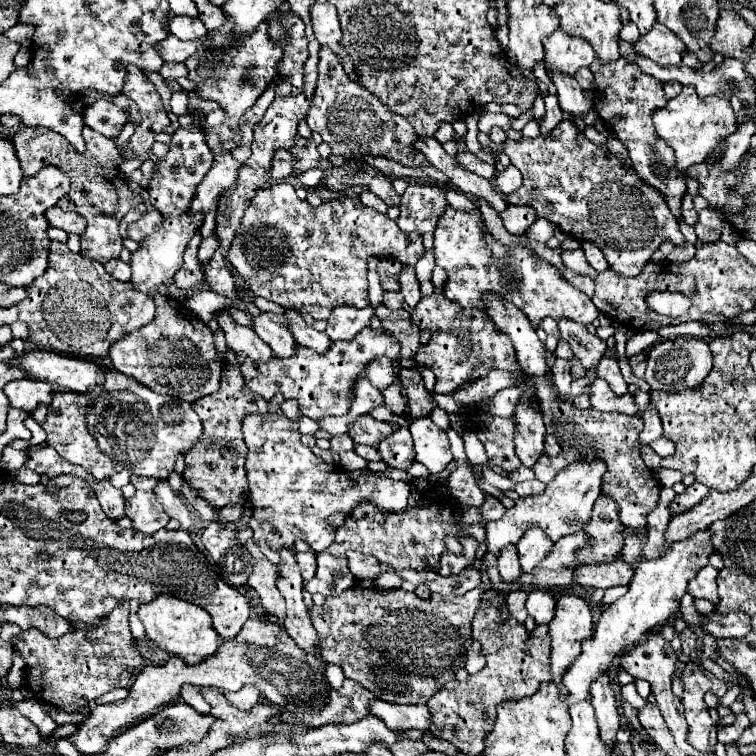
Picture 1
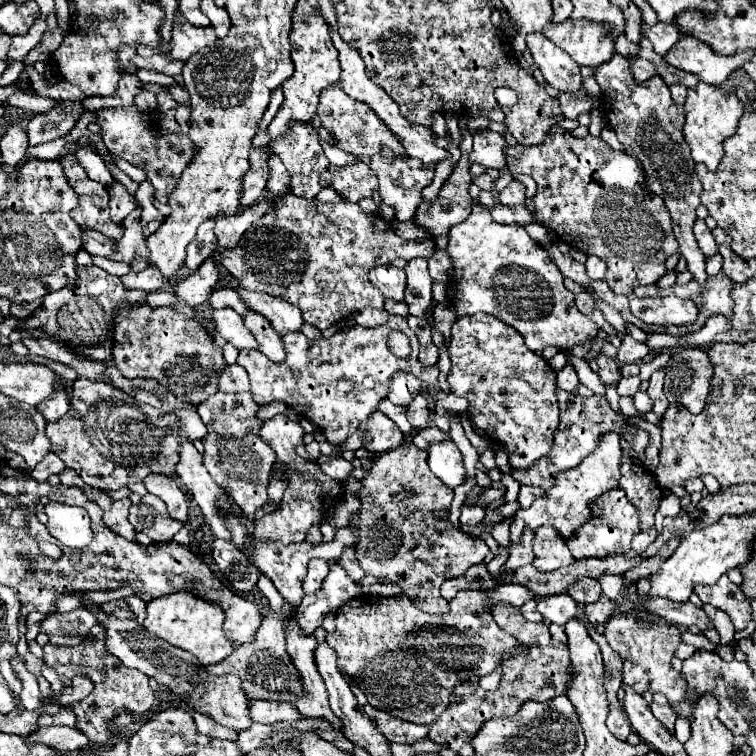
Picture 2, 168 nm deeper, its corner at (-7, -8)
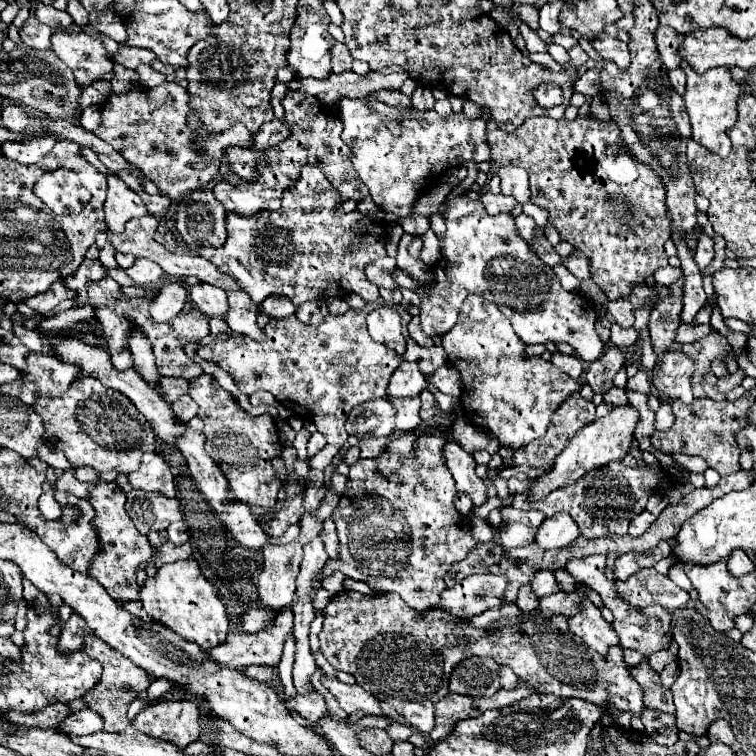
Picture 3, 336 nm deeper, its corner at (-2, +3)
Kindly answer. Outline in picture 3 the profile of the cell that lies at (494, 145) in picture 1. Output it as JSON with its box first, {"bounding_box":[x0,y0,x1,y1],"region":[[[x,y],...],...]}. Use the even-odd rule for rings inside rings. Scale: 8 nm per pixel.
{"bounding_box":[338,99,490,211],"region":[[[346,99],[338,101],[340,119],[344,123],[342,141],[350,147],[350,157],[358,177],[370,189],[374,203],[388,211],[414,207],[430,183],[430,179],[443,175],[466,161],[490,161],[490,147],[486,143],[486,121],[468,119],[466,113],[438,115],[434,109],[418,111],[414,107],[398,109],[388,107],[376,99]],[[376,111],[376,113],[372,113]],[[386,119],[400,125],[400,135],[394,137],[386,125]]]}

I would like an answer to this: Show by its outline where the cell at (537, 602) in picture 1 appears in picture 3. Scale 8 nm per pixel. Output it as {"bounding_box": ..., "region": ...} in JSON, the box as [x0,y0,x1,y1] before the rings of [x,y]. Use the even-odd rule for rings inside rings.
{"bounding_box":[530,569,558,597],"region":[[[540,569],[534,573],[532,581],[530,581],[536,597],[544,597],[544,595],[552,595],[552,593],[558,593],[558,583],[556,583],[556,577],[554,573],[546,571],[546,569]]]}

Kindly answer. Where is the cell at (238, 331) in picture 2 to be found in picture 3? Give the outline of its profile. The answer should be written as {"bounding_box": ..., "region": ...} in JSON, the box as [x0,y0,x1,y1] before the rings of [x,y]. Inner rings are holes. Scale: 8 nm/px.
{"bounding_box":[190,283,226,319],"region":[[[198,283],[194,287],[190,287],[190,301],[208,317],[218,317],[222,319],[226,315],[226,291],[218,289],[214,285],[208,283]]]}

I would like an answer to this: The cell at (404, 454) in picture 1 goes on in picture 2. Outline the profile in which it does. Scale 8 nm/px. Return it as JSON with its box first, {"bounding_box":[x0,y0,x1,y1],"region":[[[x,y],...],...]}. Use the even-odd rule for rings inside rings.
{"bounding_box":[351,442,489,614],"region":[[[405,442],[391,452],[379,454],[373,462],[373,468],[365,474],[363,488],[357,492],[357,498],[363,502],[363,506],[357,514],[351,516],[351,524],[355,524],[359,530],[359,542],[355,546],[355,552],[357,552],[357,560],[359,560],[361,568],[367,574],[379,578],[379,582],[399,584],[419,610],[429,612],[429,614],[447,612],[449,604],[439,594],[439,588],[443,584],[441,580],[457,578],[457,576],[465,574],[465,570],[469,566],[481,564],[483,558],[489,554],[489,548],[487,548],[485,540],[471,538],[471,536],[455,530],[451,526],[451,522],[447,522],[447,518],[443,518],[443,522],[439,522],[433,516],[435,508],[449,508],[451,506],[453,490],[431,474],[429,466],[427,466],[427,452],[419,450],[411,442]],[[409,490],[415,490],[413,498],[405,498],[405,494]]]}

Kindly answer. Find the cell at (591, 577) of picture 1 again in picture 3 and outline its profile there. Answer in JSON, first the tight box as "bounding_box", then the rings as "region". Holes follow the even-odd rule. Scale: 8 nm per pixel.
{"bounding_box":[556,569,576,593],"region":[[[566,569],[556,571],[556,581],[558,581],[560,591],[564,591],[564,593],[572,593],[576,589],[576,579]]]}

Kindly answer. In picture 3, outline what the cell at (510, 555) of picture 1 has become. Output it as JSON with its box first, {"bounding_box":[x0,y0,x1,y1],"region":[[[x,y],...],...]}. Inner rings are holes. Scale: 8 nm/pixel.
{"bounding_box":[498,507,546,547],"region":[[[514,507],[502,509],[502,523],[498,527],[498,537],[502,547],[524,547],[534,541],[534,535],[546,515],[542,511],[520,511]]]}

